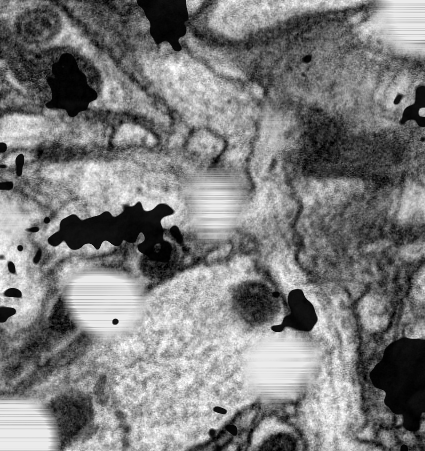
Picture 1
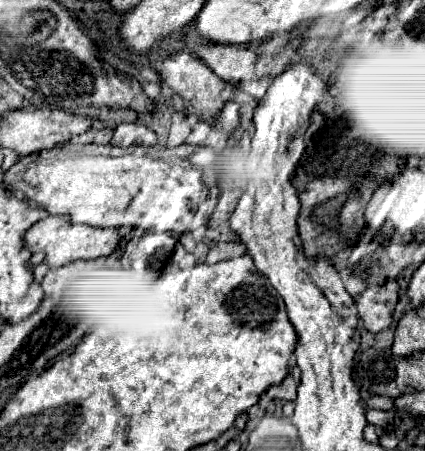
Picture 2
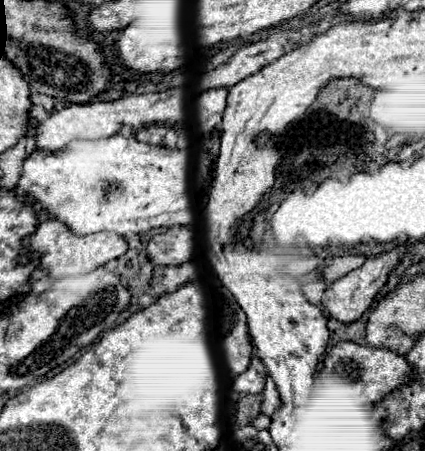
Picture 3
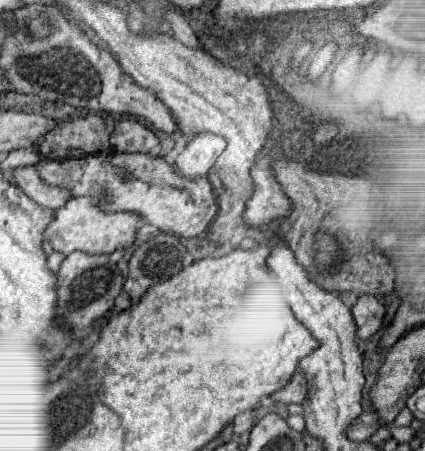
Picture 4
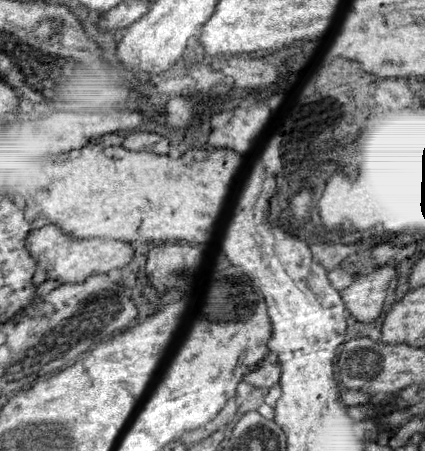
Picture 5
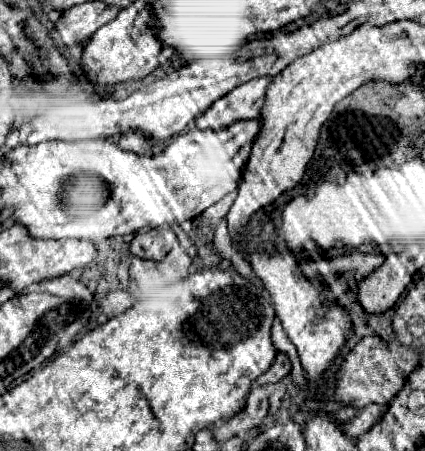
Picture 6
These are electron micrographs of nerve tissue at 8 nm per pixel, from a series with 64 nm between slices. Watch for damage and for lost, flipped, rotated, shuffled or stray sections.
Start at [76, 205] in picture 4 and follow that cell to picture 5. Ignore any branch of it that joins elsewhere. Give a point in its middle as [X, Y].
[67, 260]

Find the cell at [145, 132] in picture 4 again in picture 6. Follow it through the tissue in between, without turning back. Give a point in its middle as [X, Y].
[137, 143]

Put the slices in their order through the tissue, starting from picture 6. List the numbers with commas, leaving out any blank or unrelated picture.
6, 3, 5, 2, 1, 4

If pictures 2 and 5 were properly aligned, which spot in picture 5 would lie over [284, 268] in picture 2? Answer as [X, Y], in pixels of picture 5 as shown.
[265, 258]

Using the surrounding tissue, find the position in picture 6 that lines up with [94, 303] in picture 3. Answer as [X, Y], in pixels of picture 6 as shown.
[70, 305]

